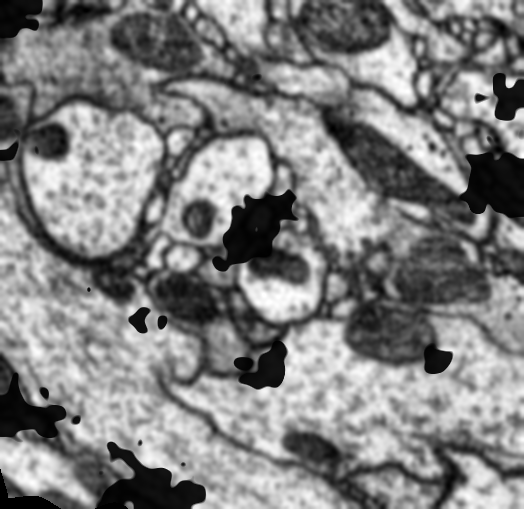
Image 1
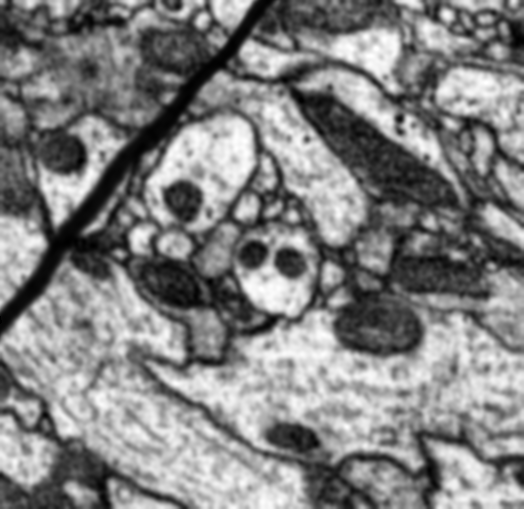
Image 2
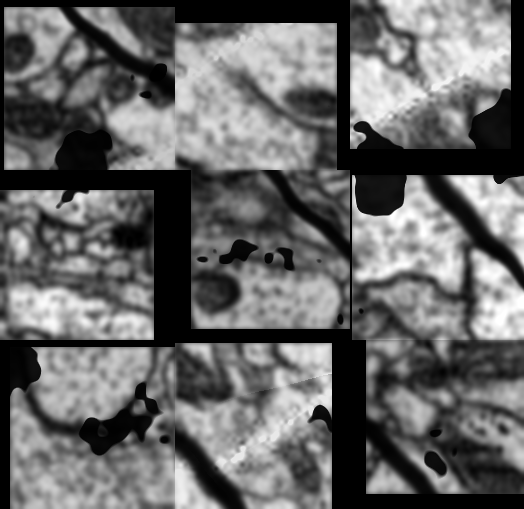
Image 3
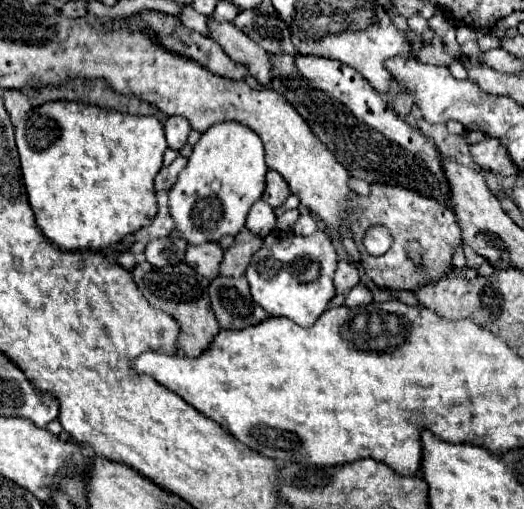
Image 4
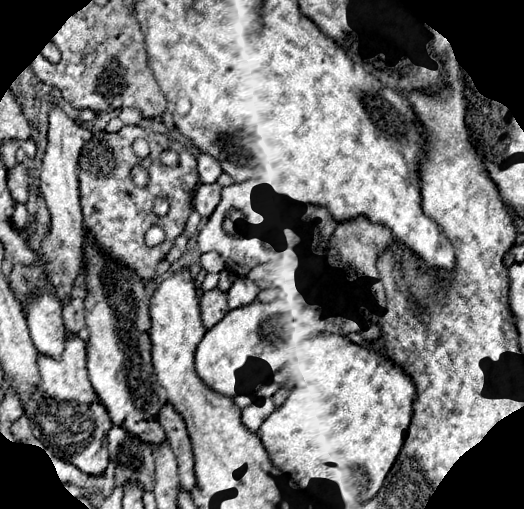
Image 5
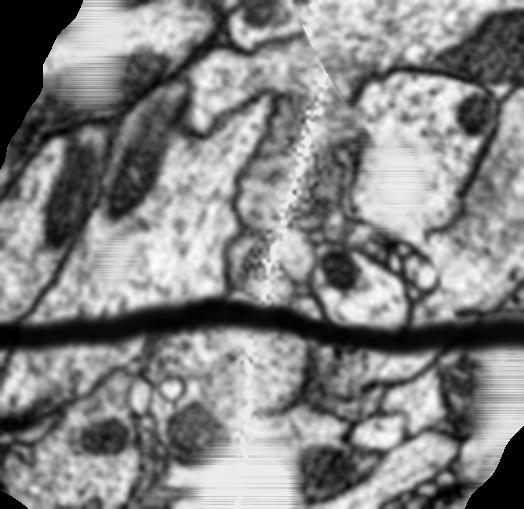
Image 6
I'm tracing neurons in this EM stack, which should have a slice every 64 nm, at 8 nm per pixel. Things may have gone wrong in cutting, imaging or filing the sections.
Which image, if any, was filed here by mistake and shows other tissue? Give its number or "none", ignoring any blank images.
none

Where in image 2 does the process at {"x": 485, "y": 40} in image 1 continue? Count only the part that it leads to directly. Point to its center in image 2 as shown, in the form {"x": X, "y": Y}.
{"x": 486, "y": 34}

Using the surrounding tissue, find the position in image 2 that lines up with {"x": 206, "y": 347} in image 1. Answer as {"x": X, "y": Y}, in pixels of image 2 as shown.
{"x": 199, "y": 341}

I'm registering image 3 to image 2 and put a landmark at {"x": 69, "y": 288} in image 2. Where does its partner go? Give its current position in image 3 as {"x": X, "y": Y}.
{"x": 120, "y": 471}

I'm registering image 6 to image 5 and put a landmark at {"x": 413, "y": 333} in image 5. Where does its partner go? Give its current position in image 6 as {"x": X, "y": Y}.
{"x": 331, "y": 115}

